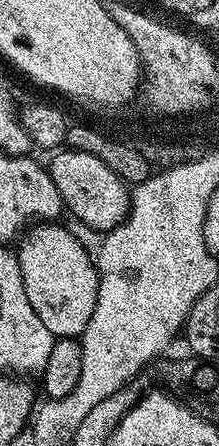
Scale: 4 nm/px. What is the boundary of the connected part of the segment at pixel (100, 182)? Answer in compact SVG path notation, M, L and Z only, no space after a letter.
M70 148L60 149L50 155L49 173L61 196L66 213L84 222L91 230L106 232L122 224L131 208L128 183L117 177L109 164L101 164L97 156Z

